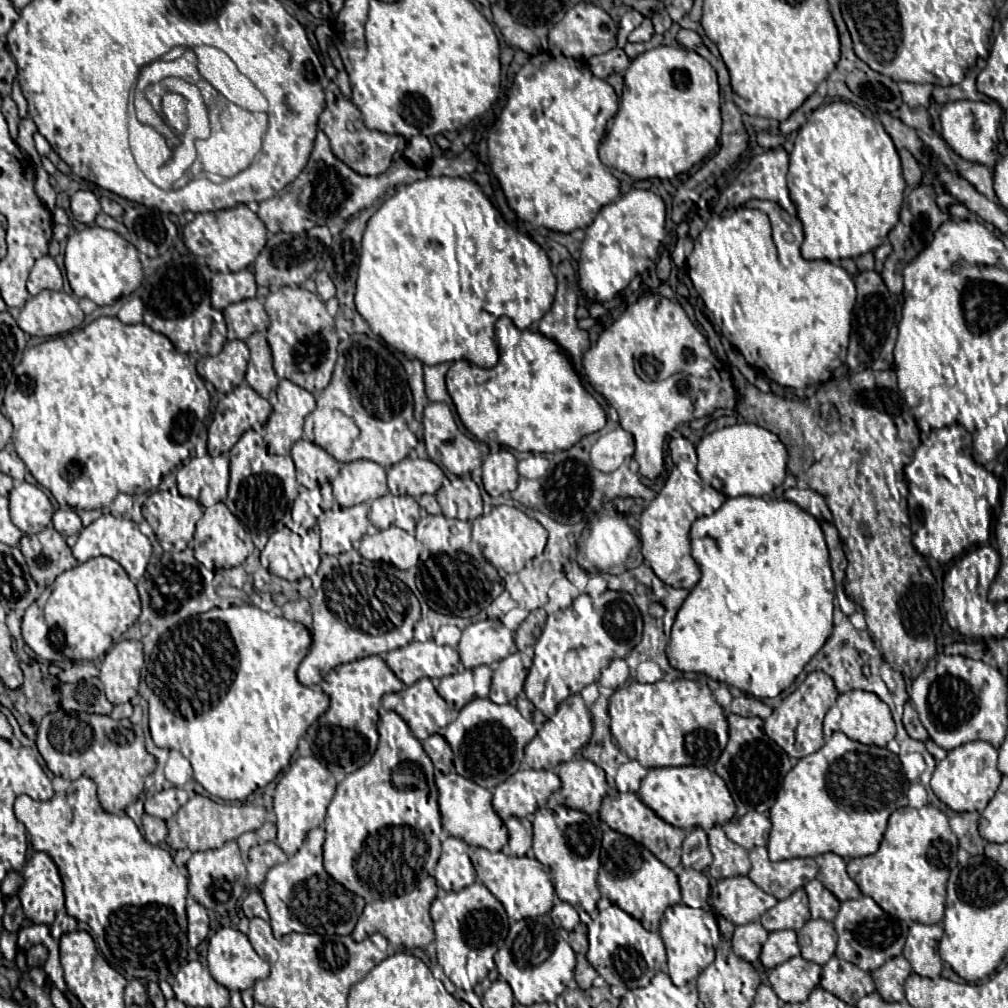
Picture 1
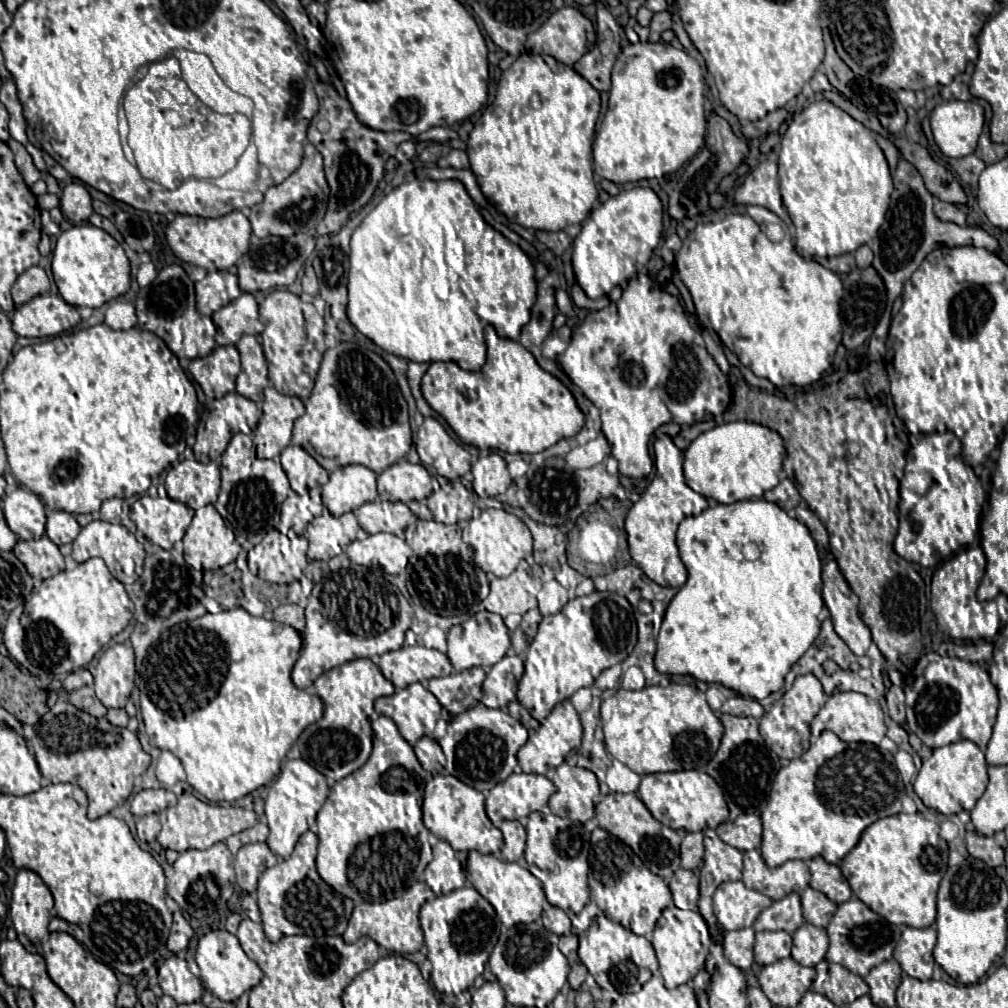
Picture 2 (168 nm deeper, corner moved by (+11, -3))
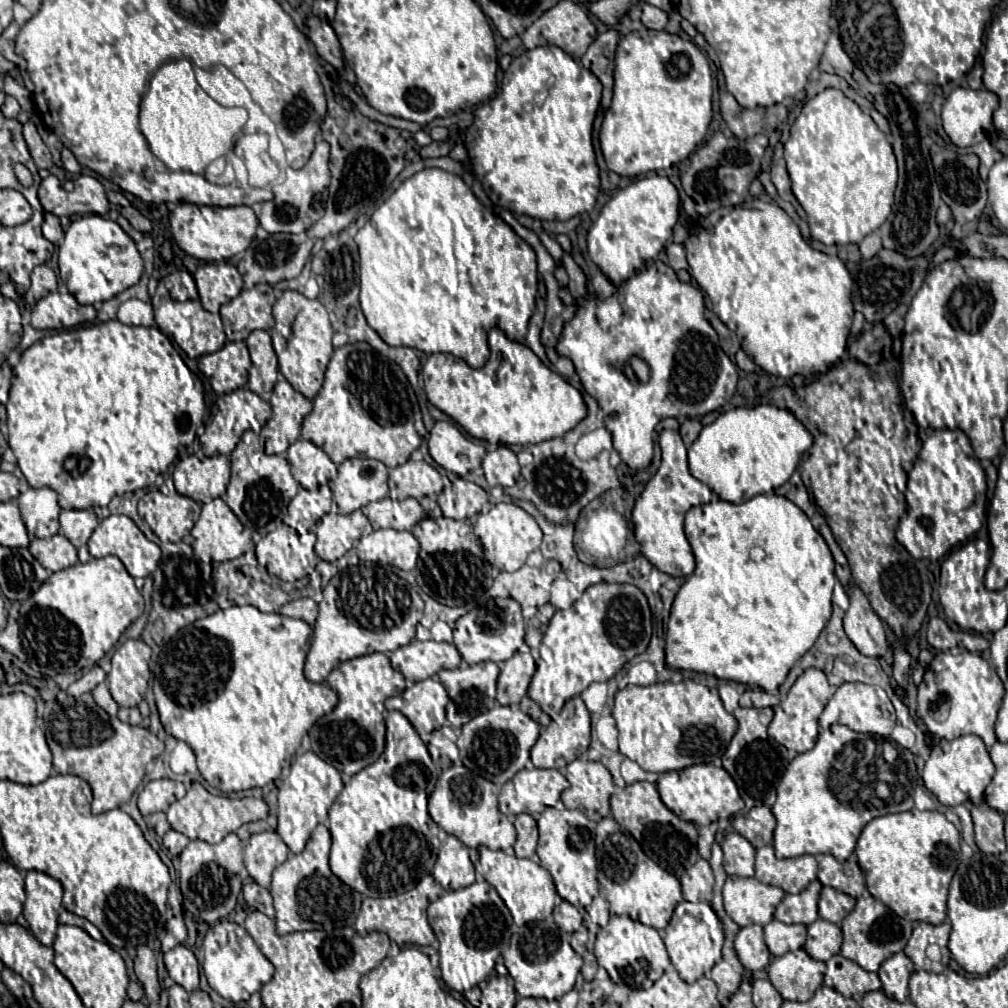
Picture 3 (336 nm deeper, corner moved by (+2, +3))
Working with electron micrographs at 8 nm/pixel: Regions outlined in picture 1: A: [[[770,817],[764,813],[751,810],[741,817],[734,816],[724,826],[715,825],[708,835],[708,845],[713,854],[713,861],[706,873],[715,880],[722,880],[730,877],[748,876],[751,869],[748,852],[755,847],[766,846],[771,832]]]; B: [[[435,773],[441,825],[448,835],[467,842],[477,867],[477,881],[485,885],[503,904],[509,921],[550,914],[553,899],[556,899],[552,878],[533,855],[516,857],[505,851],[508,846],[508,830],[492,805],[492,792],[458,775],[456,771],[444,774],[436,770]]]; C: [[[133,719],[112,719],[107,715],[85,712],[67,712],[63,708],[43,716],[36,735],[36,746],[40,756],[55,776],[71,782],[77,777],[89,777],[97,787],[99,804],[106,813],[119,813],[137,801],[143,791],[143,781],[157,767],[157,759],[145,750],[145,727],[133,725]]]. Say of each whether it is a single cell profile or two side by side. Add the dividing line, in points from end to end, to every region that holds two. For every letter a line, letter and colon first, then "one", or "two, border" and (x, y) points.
A: two, border (723, 826), (724, 833), (747, 852)
B: two, border (471, 849), (482, 846), (491, 851), (504, 851)
C: one

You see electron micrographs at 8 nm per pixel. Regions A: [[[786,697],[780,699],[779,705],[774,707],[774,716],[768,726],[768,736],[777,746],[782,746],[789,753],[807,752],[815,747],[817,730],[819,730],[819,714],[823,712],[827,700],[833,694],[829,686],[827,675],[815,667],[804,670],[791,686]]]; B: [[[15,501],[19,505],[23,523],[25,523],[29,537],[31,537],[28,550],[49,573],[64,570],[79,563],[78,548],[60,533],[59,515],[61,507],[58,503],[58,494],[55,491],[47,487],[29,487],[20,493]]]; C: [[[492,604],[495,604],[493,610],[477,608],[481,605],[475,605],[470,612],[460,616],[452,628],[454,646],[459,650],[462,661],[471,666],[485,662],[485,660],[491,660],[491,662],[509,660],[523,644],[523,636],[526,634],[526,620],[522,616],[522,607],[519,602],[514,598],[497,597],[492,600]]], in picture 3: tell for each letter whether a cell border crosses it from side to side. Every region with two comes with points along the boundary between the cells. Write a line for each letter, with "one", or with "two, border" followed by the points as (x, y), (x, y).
A: one
B: two, border (59, 533), (57, 532), (49, 537), (39, 538), (33, 536), (31, 538)
C: one

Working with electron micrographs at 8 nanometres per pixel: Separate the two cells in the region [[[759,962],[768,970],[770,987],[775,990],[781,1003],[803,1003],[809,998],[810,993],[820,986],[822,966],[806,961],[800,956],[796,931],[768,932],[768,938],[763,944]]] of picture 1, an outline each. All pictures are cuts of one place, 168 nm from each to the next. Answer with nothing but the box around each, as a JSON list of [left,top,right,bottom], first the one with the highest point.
[[759,931,800,970],[768,956,822,1003]]

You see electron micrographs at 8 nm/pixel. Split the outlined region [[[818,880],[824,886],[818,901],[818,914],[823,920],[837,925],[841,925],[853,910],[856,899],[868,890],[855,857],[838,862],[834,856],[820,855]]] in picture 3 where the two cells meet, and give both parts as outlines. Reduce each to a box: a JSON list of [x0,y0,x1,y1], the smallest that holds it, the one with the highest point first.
[[818,856,867,898],[818,886,856,925]]

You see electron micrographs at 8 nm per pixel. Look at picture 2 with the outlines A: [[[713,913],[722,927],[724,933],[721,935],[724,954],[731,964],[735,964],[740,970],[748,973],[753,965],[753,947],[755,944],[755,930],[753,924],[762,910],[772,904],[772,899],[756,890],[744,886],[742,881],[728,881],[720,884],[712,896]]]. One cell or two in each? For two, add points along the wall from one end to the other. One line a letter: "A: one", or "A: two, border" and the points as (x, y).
A: two, border (752, 927), (729, 929), (724, 932)

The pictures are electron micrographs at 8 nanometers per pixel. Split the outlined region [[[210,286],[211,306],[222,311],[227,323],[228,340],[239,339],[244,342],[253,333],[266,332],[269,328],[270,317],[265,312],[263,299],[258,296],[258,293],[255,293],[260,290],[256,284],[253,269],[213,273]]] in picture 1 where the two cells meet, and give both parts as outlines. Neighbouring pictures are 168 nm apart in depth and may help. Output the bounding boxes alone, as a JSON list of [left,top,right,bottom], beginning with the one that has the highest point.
[[210,269,258,311],[222,296,270,342]]

